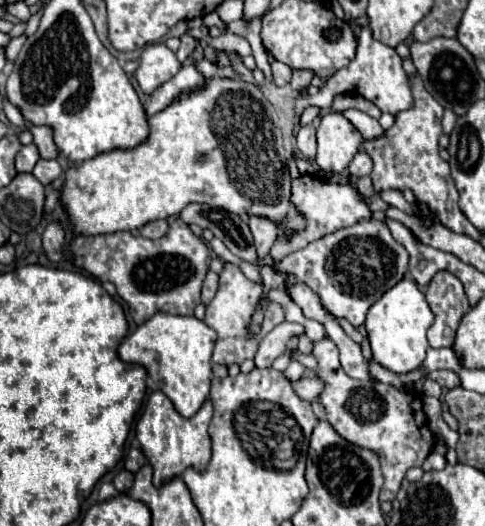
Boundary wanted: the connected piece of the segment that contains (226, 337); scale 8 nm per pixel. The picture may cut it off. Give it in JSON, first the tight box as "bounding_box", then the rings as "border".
{"bounding_box":[204,263,262,367],"border":[[[226,263],[224,271],[220,273],[220,287],[212,303],[206,307],[206,319],[204,319],[204,323],[218,333],[216,349],[212,355],[214,363],[230,367],[234,363],[240,365],[246,359],[254,359],[258,343],[260,343],[260,335],[250,335],[248,323],[260,301],[262,301],[262,287],[246,279],[236,265]]]}

